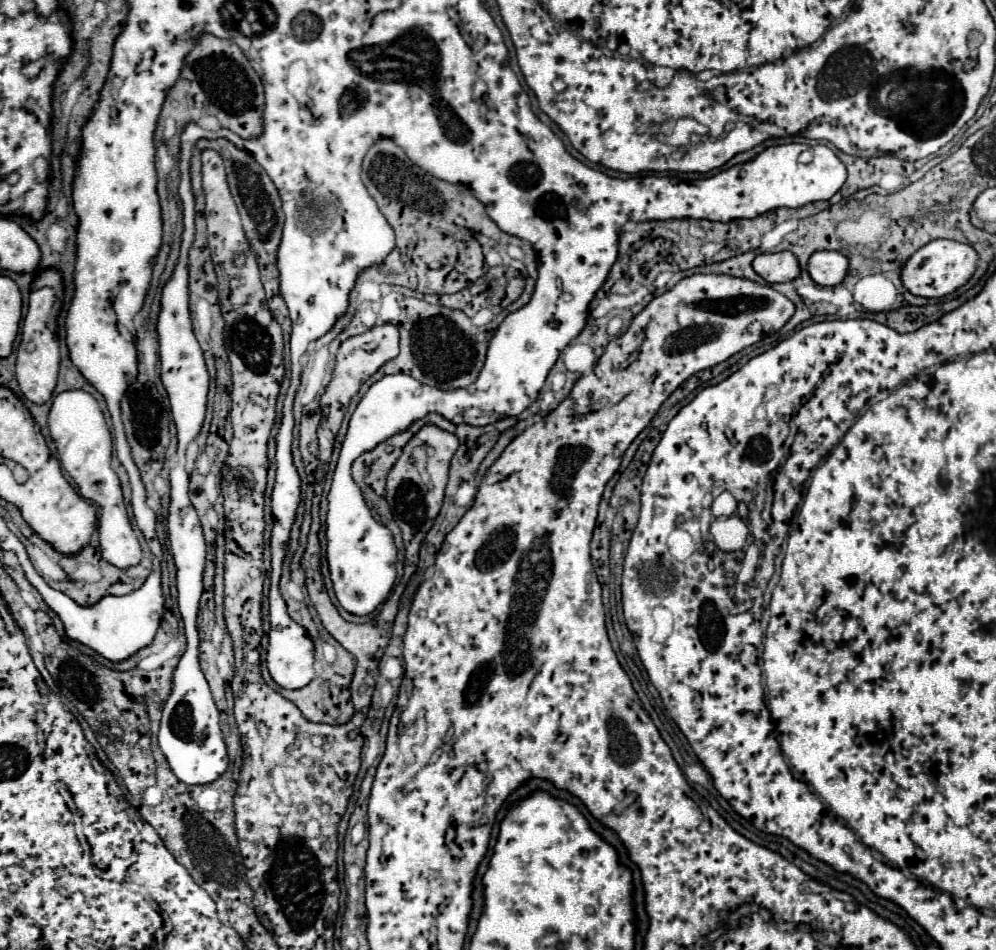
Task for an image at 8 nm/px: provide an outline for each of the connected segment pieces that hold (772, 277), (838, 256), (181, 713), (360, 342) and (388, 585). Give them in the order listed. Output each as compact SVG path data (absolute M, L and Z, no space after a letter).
M780 251L780 253L762 253L752 263L754 271L762 275L768 283L784 283L794 281L800 275L798 259L792 251Z
M818 251L810 257L808 271L818 285L840 285L848 273L848 257L838 251Z
M192 529L192 573L188 573L188 647L182 655L176 671L174 671L174 685L172 695L168 697L164 711L162 711L162 723L158 733L158 745L162 753L166 755L174 775L186 783L186 785L204 785L216 781L226 769L228 769L228 755L226 745L222 739L222 731L218 725L218 709L214 705L208 681L198 665L198 629L196 629L196 613L198 603L202 595L202 573L204 563L200 557L196 557L196 545L206 545L200 541L202 529Z
M392 323L372 327L362 335L346 339L338 349L336 369L334 369L334 375L332 375L328 389L344 389L344 391L348 391L348 397L354 397L360 391L362 383L370 375L374 375L386 361L390 361L398 355L398 341L400 341L400 333L398 333L396 325L392 325Z
M334 477L328 495L328 517L326 517L326 539L328 539L328 565L334 583L338 603L354 615L370 615L384 603L396 581L396 545L392 533L382 523L374 521L370 509L364 503L360 487L352 477Z

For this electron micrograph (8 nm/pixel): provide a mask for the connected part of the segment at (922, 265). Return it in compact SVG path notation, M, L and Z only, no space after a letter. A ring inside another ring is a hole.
M936 239L936 241L930 241L928 245L924 245L922 249L918 249L910 257L906 267L902 269L902 283L914 295L938 299L938 297L944 297L944 295L956 291L964 283L968 283L968 279L976 271L976 261L978 261L978 253L974 251L972 245L958 243L952 239Z

